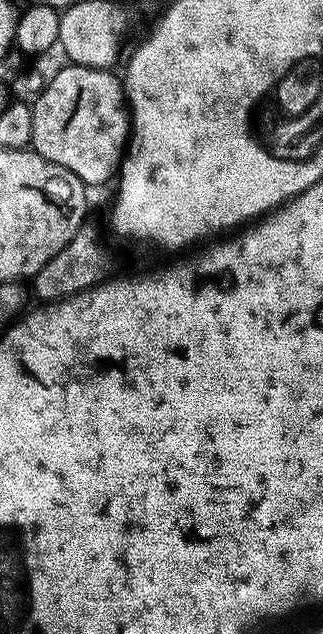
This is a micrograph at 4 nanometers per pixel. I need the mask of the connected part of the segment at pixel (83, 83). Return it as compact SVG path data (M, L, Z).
M74 62L66 66L33 100L31 148L41 158L77 174L84 184L103 184L118 173L133 132L125 84L106 68L86 68Z

